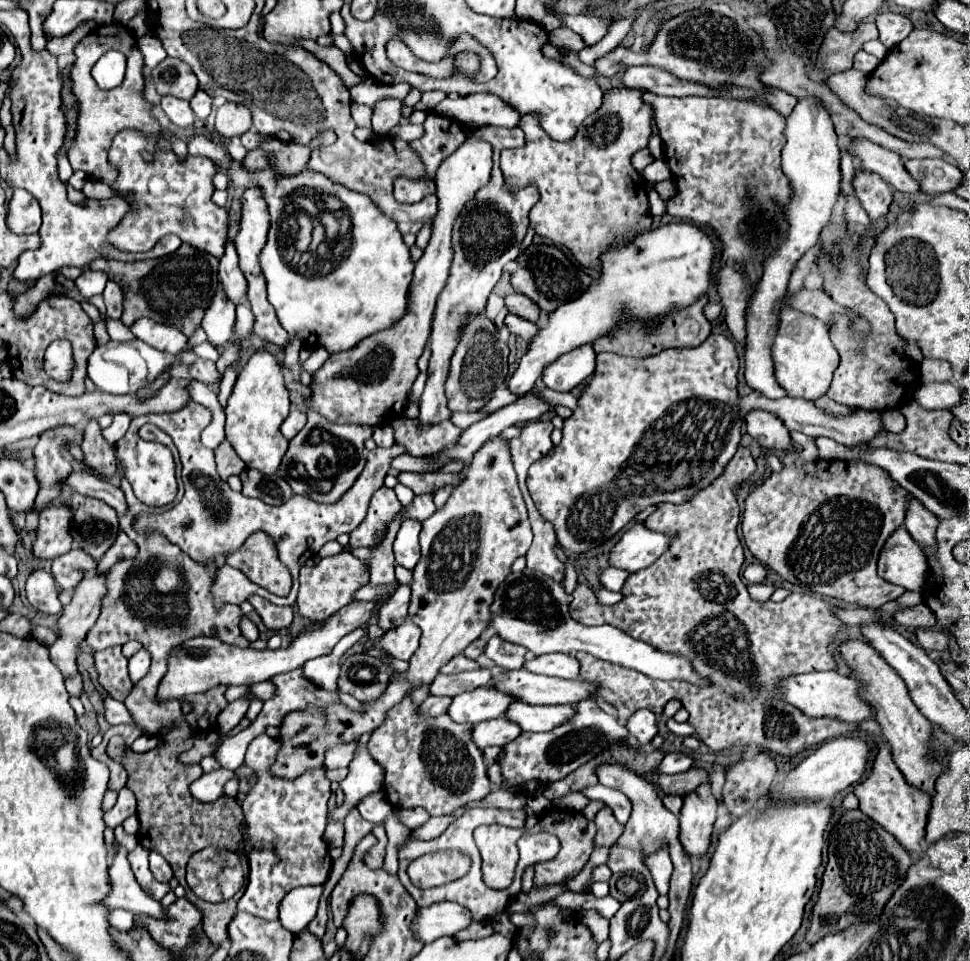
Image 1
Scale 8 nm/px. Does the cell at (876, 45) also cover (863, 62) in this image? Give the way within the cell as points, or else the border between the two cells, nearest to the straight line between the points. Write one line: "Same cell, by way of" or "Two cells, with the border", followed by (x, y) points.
Two cells, with the border (862, 50), (866, 51), (866, 53), (874, 55), (874, 57), (877, 57), (879, 60), (881, 60)

